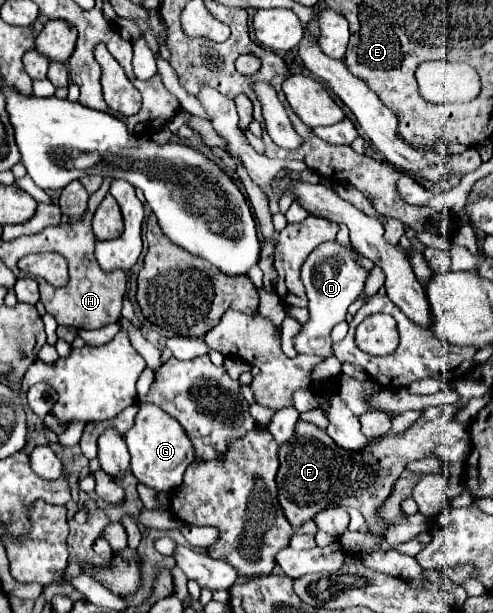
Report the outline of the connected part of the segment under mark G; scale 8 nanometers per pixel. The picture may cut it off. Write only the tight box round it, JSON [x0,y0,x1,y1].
[125,405,195,493]

